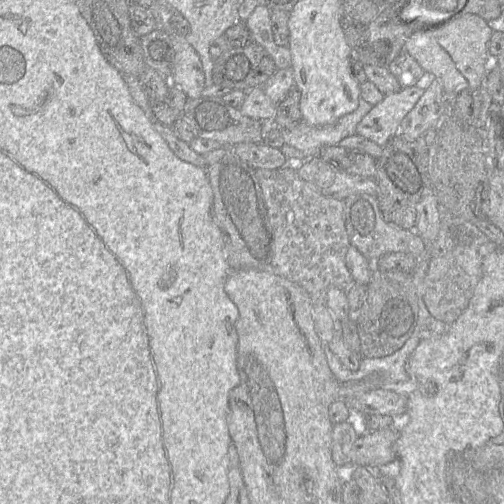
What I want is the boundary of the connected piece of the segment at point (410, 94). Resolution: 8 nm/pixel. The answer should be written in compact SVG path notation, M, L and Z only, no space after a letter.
M415 86L386 95L357 124L356 135L384 147L399 132L400 123L412 110L425 90Z

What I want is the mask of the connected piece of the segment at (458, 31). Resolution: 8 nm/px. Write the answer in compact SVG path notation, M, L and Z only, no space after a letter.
M466 14L447 19L446 23L434 30L417 30L406 40L404 50L425 72L432 74L441 83L446 96L456 96L465 89L478 90L484 86L493 61L488 54L492 33L492 29L480 16Z

